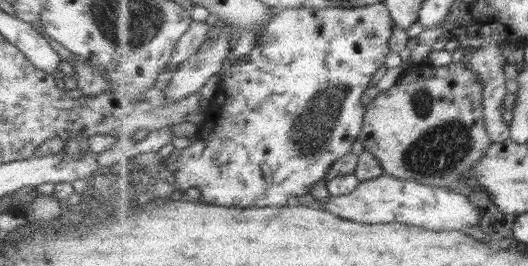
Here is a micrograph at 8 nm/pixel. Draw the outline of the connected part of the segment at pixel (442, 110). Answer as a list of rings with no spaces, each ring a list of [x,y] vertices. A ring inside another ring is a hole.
[[[451,62],[446,66],[431,66],[429,63],[423,63],[420,65],[410,65],[405,70],[401,79],[397,82],[397,85],[391,87],[387,91],[378,92],[378,95],[365,106],[366,112],[364,117],[364,128],[360,135],[360,141],[362,147],[366,151],[370,151],[381,162],[385,174],[392,175],[393,177],[399,177],[401,179],[413,179],[413,181],[419,181],[419,183],[425,183],[425,185],[435,186],[438,183],[438,187],[449,186],[453,187],[455,183],[464,181],[470,177],[472,173],[472,167],[476,167],[479,160],[488,152],[488,149],[492,147],[492,139],[487,129],[485,129],[485,117],[484,117],[484,81],[481,81],[480,75],[471,68],[465,62]]]

